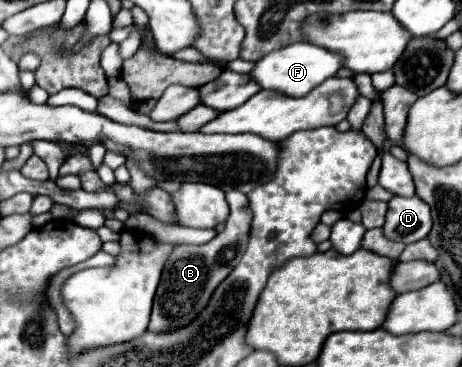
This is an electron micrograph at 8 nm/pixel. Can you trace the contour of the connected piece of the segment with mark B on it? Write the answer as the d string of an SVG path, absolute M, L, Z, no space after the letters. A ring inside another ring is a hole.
M240 192L226 194L226 200L230 204L230 216L226 220L226 230L218 234L214 240L202 246L176 246L170 254L170 258L164 264L162 280L154 298L152 318L148 330L152 332L166 332L172 328L180 328L194 320L194 316L200 314L200 310L208 304L212 292L216 286L234 270L234 266L240 262L248 238L250 238L250 222L252 222L252 210L248 206L248 196Z

